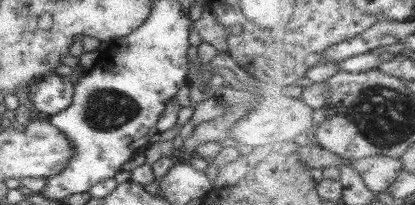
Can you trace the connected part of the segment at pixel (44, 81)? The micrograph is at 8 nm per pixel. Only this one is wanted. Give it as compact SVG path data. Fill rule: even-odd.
M55 74L42 75L27 86L29 103L45 116L52 116L63 111L72 98L72 84L68 77Z

